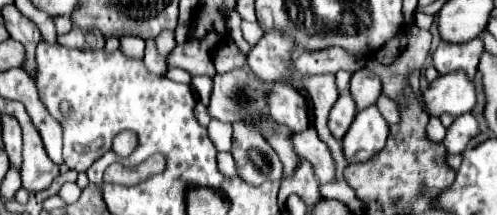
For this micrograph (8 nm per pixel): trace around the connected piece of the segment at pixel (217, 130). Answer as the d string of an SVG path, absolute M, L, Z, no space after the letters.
M211 120L209 124L209 138L215 142L217 152L231 152L231 126L223 126L219 120Z

